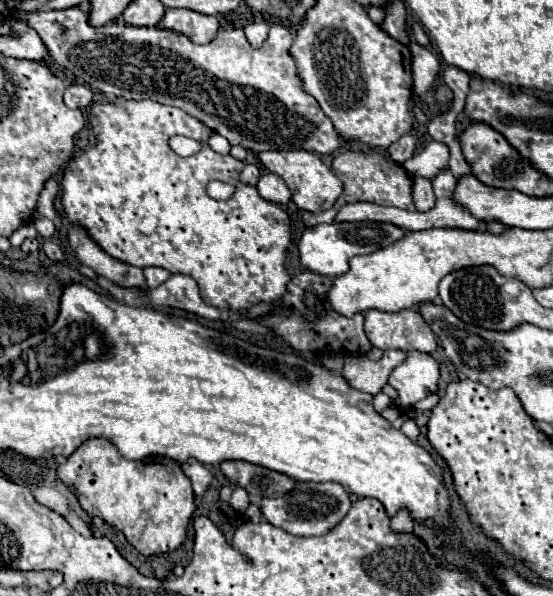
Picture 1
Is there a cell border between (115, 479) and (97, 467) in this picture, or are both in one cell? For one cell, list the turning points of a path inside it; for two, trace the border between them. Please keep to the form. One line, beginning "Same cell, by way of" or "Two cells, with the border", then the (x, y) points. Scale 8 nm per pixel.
Same cell, by way of (106, 476)

